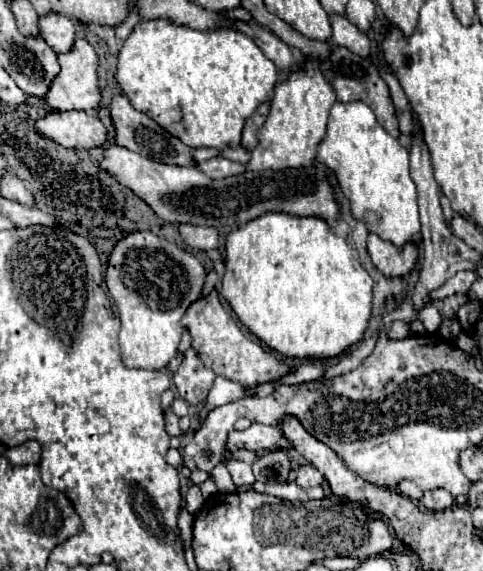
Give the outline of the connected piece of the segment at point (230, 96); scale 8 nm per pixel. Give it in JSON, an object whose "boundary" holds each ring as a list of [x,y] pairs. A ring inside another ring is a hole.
{"boundary":[[[168,19],[140,21],[118,53],[116,81],[122,87],[128,101],[170,135],[176,135],[188,147],[240,147],[242,129],[246,119],[256,111],[260,103],[268,99],[278,79],[276,65],[260,51],[260,47],[238,29],[218,27],[208,31],[190,29],[184,25],[170,23]]]}

